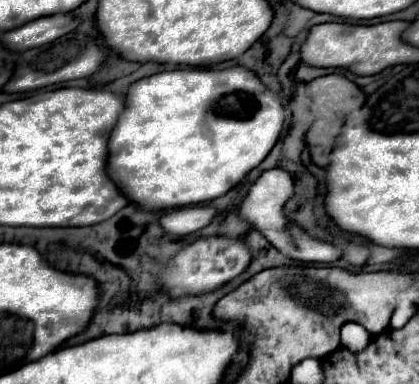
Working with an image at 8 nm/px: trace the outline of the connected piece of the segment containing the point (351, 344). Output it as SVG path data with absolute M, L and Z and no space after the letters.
M345 324L341 328L341 344L349 350L361 350L369 344L369 332L361 324Z

